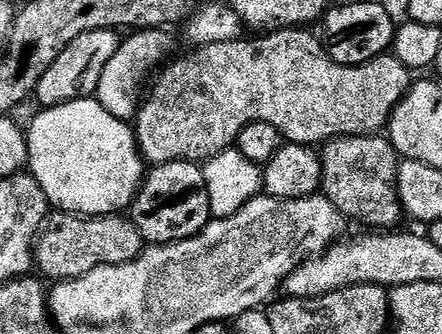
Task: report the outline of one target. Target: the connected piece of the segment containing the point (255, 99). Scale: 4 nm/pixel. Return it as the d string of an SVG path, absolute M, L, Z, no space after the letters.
M283 29L263 34L261 37L243 37L233 39L227 43L207 43L194 49L191 55L183 59L175 58L167 62L157 72L148 94L141 100L138 114L136 116L136 134L138 137L138 149L142 153L143 160L147 164L157 165L160 163L171 163L172 161L188 161L189 163L205 164L208 159L215 159L221 151L231 150L237 144L240 129L244 125L252 125L256 121L264 121L268 125L276 125L280 129L283 140L300 143L303 145L325 145L332 139L343 139L345 135L376 135L389 124L392 113L398 108L398 102L410 92L412 86L412 72L393 54L387 53L368 61L364 65L349 67L332 61L332 57L322 46L322 40L317 34L313 35L310 29Z

